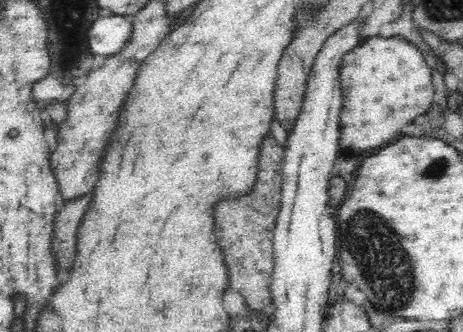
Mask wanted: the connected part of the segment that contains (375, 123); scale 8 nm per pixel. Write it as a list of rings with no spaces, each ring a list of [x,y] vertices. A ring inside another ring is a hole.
[[[399,35],[368,36],[343,56],[339,71],[343,88],[339,144],[344,151],[359,153],[385,146],[404,124],[410,124],[416,116],[428,112],[436,94],[432,70],[428,68],[424,54]]]

